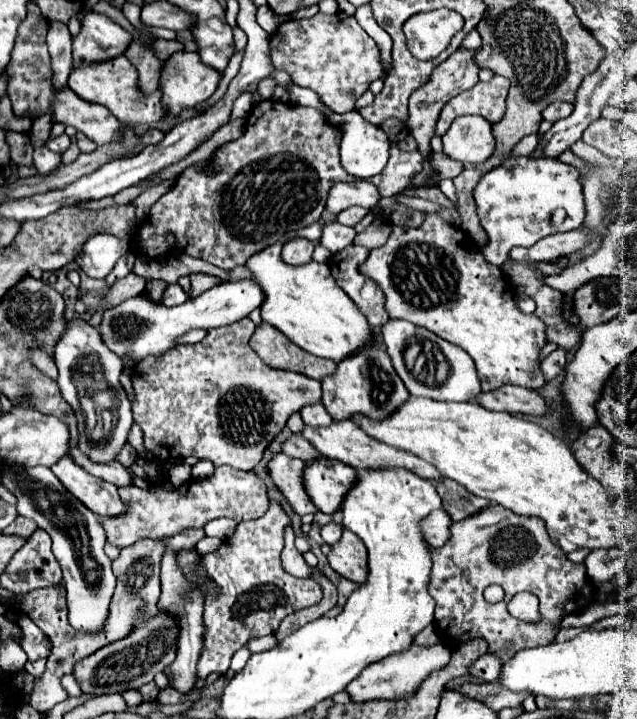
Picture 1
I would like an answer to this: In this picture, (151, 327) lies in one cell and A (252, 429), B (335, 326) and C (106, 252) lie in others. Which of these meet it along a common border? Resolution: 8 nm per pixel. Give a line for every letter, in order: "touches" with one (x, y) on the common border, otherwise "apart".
A: touches (154, 355)
B: touches (262, 291)
C: apart

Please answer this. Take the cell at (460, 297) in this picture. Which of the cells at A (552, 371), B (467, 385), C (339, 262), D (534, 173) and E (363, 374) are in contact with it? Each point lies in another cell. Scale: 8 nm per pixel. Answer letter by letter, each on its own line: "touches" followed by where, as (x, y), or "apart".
A: touches (543, 372)
B: touches (448, 342)
C: touches (376, 284)
D: touches (487, 260)
E: apart

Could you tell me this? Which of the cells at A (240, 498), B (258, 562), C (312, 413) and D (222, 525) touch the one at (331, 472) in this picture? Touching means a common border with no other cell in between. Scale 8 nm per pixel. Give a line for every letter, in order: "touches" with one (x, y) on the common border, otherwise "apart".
A: apart
B: apart
C: apart
D: apart

